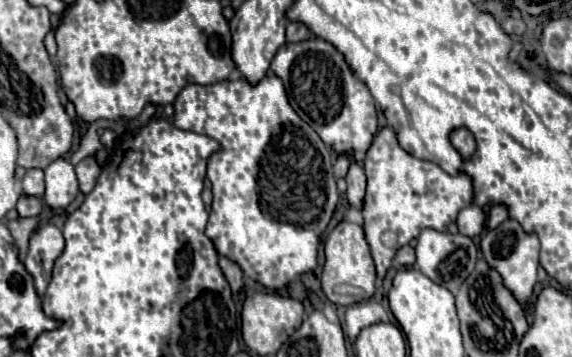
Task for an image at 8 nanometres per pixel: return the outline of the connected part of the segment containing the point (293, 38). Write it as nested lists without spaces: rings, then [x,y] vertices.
[[[289,22],[287,24],[287,42],[301,42],[305,38],[309,38],[309,30],[307,26],[299,24],[299,22]]]

